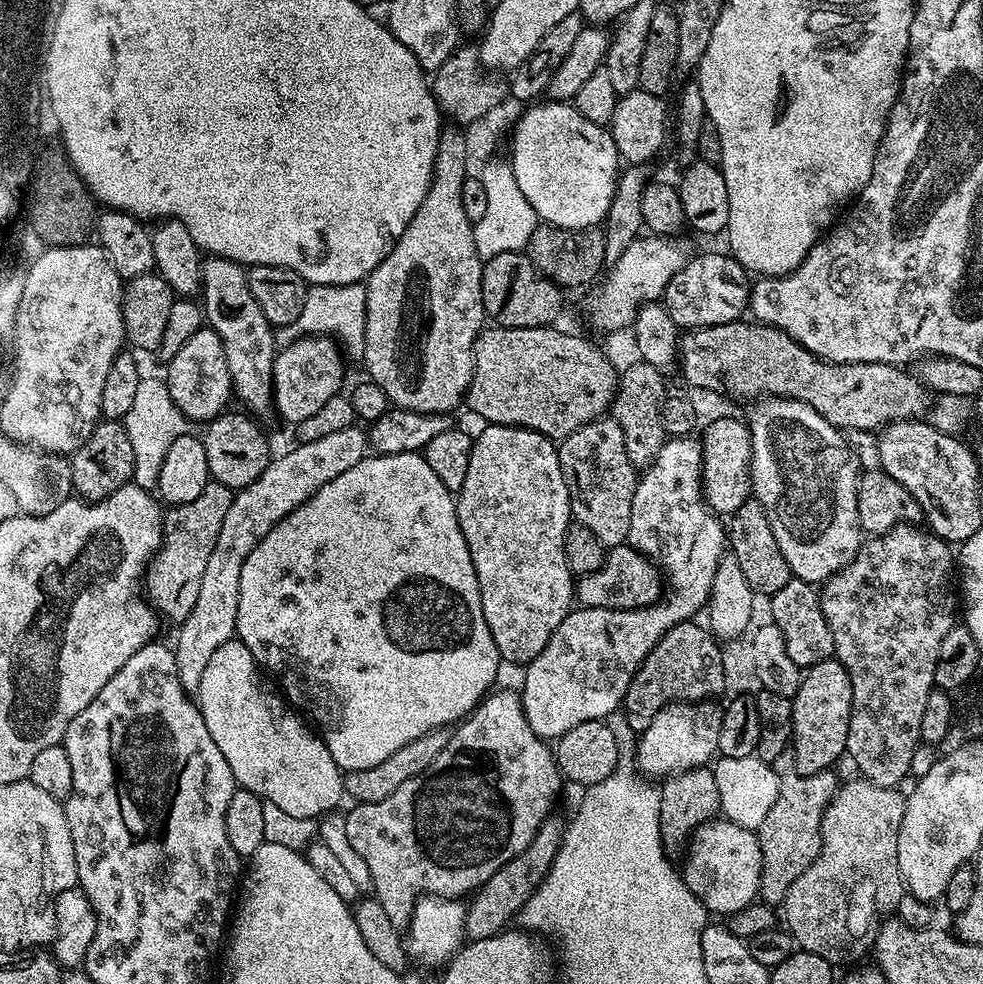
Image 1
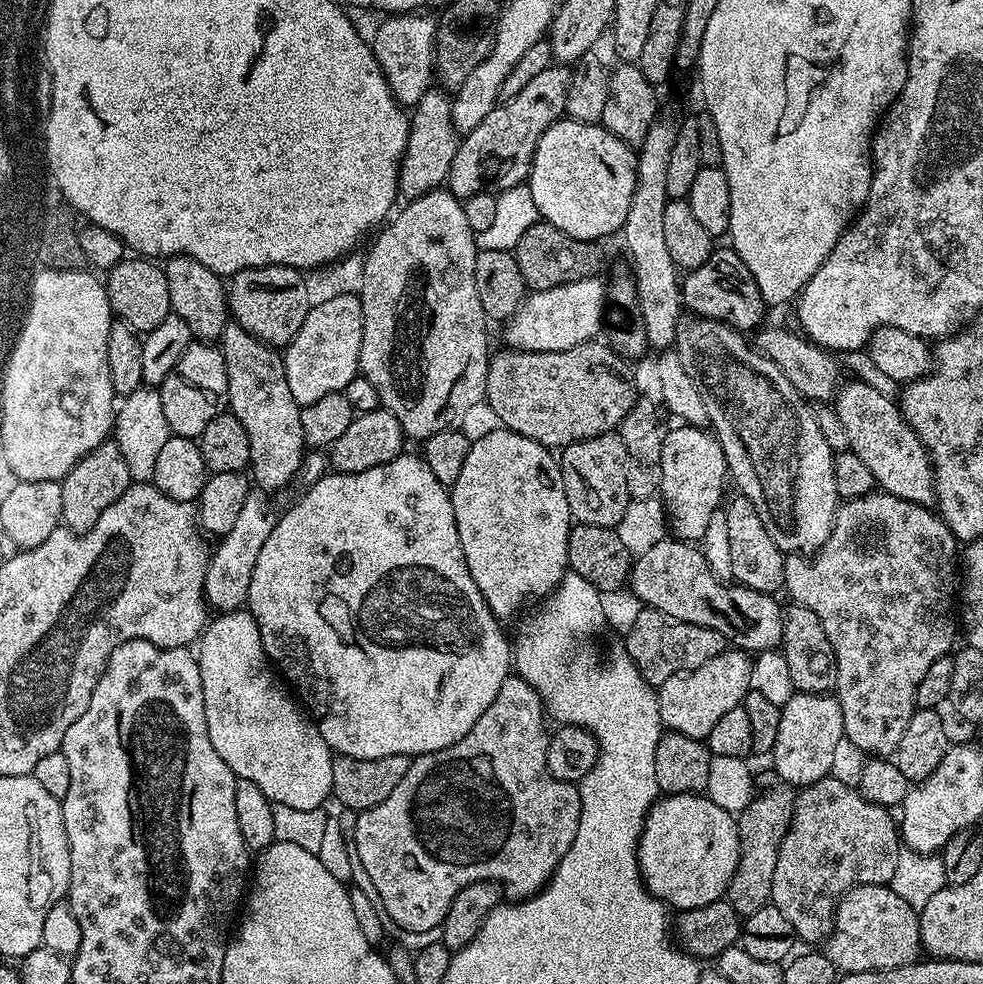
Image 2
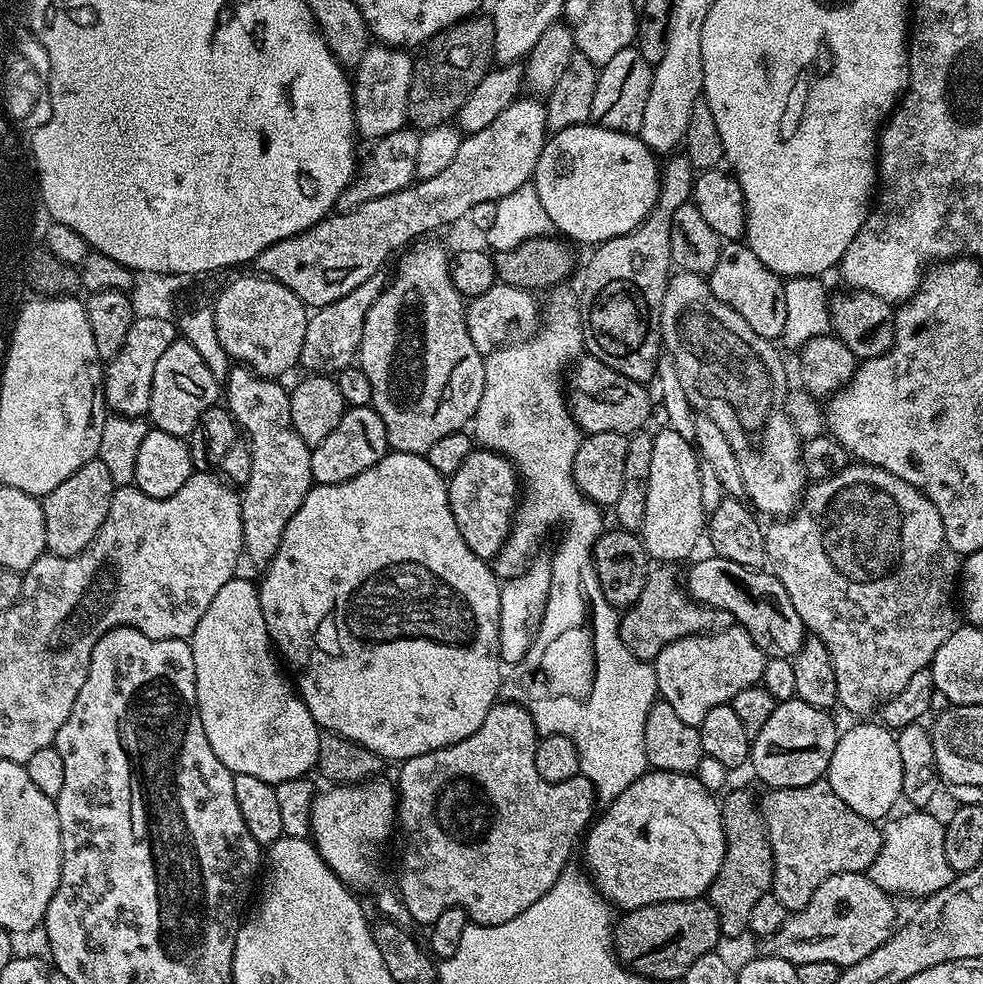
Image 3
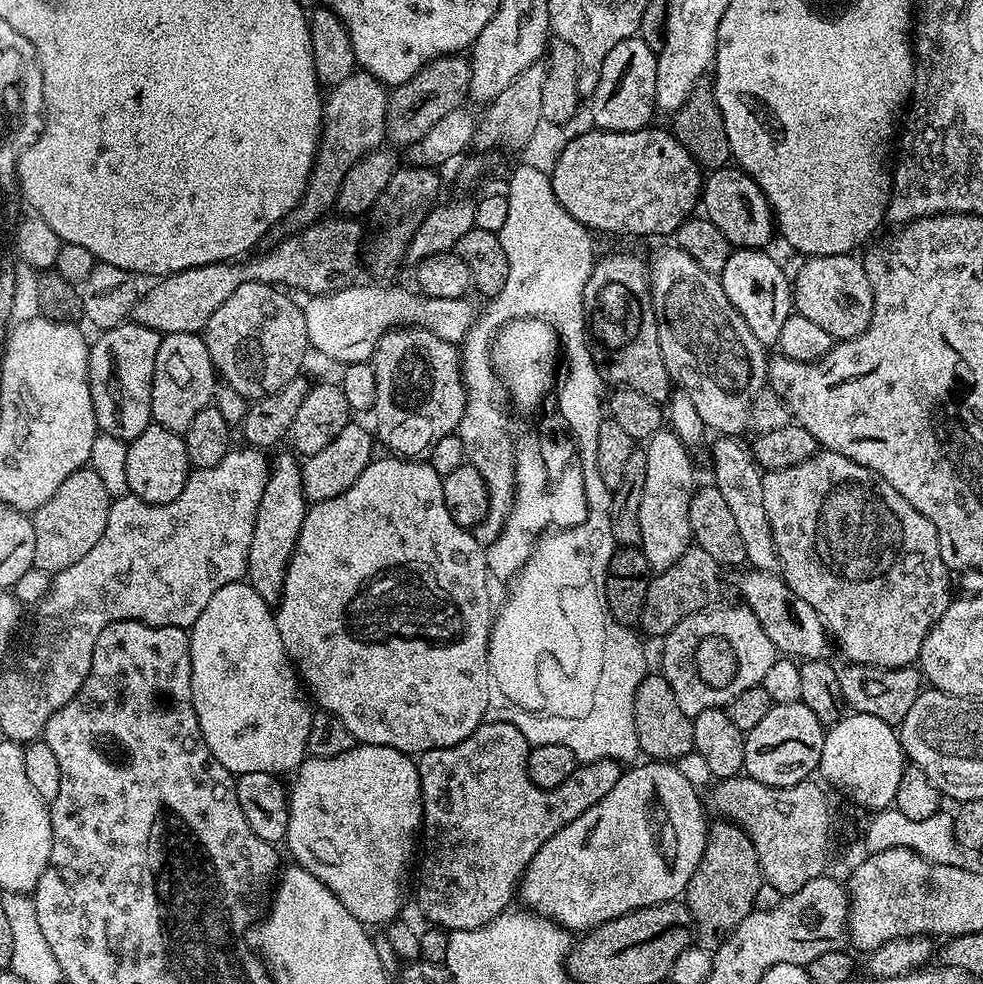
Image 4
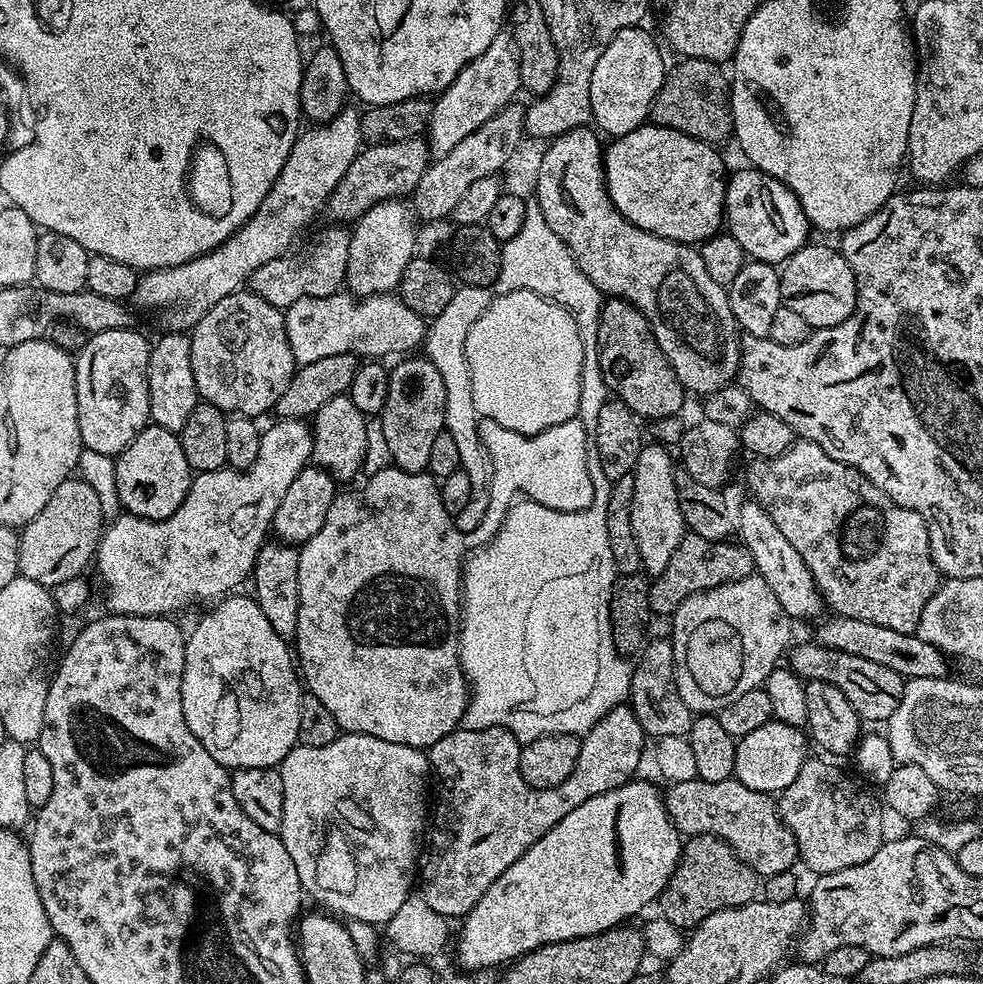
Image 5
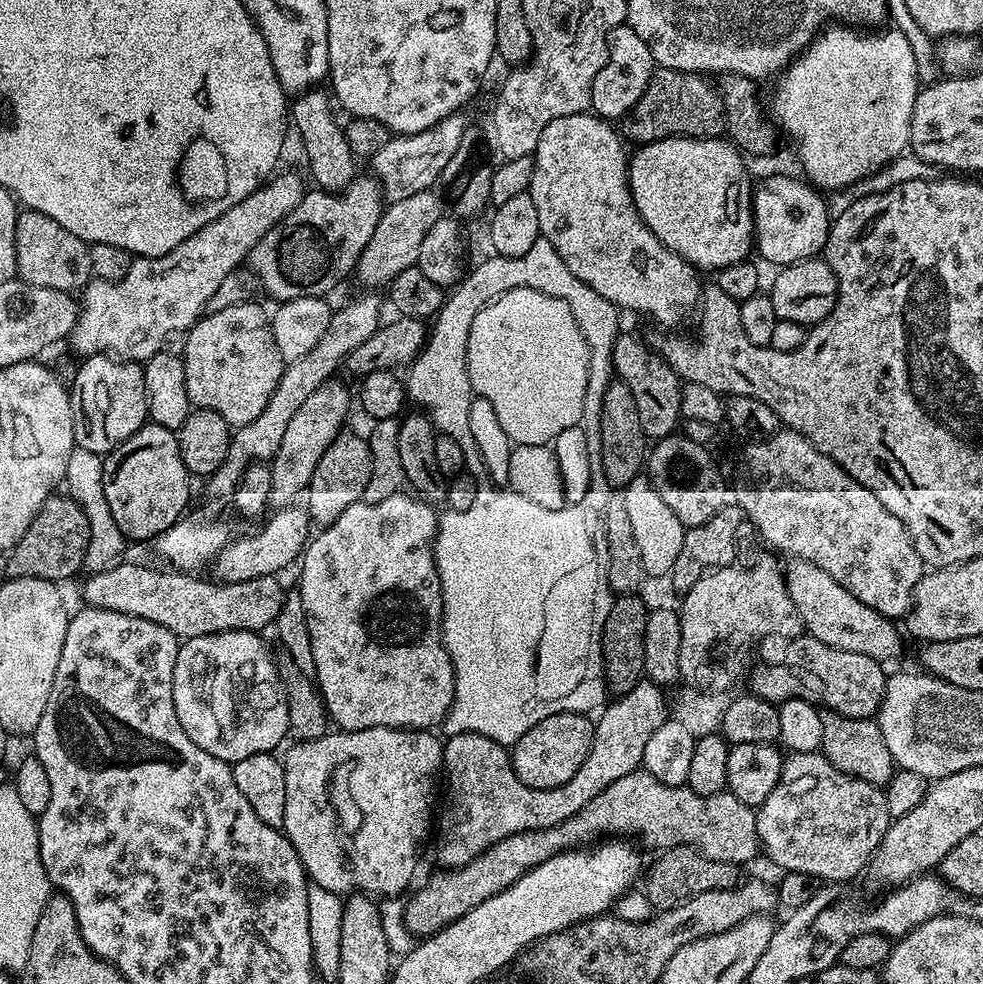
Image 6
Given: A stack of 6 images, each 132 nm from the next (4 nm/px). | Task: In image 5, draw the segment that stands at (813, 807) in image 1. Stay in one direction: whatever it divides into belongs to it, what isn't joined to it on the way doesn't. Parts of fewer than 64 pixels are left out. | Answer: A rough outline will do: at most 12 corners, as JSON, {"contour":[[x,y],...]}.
{"contour":[[687,837],[658,901],[681,930],[753,903],[756,871],[722,838]]}

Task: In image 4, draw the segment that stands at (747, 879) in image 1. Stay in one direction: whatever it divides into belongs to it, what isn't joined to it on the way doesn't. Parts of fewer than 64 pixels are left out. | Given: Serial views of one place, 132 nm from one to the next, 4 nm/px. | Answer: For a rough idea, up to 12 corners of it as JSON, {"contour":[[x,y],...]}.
{"contour":[[637,763],[534,854],[518,896],[583,934],[683,897],[710,827]]}

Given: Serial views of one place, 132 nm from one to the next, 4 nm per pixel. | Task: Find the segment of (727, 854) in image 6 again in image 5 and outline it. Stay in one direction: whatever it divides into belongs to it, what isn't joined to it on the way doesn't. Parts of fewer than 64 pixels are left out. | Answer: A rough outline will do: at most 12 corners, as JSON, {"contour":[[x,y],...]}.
{"contour":[[734,778],[668,784],[685,837],[722,838],[757,877],[797,867],[769,793]]}

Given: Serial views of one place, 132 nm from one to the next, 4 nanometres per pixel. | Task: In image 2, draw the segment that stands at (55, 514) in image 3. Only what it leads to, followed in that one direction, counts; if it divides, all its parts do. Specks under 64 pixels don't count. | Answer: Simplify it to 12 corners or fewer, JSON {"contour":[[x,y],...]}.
{"contour":[[115,439],[60,481],[63,527],[85,532],[133,484]]}

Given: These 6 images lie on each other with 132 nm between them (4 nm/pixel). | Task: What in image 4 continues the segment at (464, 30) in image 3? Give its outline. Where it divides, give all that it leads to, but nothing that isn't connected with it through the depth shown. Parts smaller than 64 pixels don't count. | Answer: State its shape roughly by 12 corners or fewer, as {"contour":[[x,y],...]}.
{"contour":[[467,55],[440,56],[389,91],[387,143],[426,138],[469,99]]}

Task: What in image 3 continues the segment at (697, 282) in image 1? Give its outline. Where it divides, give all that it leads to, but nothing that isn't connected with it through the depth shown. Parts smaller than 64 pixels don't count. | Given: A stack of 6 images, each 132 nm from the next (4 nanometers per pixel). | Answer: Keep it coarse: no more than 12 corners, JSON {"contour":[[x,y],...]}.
{"contour":[[725,243],[707,281],[754,334],[781,339],[785,281],[747,243]]}

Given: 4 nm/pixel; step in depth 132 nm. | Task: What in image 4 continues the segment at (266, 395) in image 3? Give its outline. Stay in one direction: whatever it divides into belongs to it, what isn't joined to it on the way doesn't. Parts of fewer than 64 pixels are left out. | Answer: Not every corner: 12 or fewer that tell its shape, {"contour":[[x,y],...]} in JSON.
{"contour":[[271,457],[246,582],[270,606],[306,511],[301,461]]}

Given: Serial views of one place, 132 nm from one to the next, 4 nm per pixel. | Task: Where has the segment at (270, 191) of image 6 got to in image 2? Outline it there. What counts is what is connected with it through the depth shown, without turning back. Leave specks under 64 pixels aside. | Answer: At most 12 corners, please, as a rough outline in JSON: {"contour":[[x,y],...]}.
{"contour":[[392,14],[370,36],[402,106],[434,84],[431,15]]}

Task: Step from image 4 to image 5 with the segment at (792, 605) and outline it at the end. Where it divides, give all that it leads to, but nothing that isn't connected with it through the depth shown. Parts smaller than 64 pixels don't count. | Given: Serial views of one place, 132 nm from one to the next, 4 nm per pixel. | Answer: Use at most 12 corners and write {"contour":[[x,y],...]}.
{"contour":[[829,615],[815,643],[890,666],[945,678],[949,657],[910,632]]}

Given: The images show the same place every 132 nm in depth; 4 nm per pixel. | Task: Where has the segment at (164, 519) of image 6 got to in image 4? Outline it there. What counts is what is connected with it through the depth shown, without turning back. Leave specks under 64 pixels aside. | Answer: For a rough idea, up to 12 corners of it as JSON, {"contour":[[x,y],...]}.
{"contour":[[155,422],[128,444],[126,482],[174,502],[190,465],[183,435]]}

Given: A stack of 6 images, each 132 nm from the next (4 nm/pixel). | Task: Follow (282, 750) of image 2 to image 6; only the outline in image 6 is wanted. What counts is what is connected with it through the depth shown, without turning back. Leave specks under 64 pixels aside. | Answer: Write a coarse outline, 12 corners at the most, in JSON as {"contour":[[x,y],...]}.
{"contour":[[255,631],[184,640],[174,710],[206,754],[275,753],[288,693]]}

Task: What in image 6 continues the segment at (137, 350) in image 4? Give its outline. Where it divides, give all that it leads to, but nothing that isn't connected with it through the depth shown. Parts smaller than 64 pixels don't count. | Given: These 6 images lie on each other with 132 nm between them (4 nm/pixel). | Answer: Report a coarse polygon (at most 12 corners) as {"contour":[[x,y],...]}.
{"contour":[[108,354],[76,372],[76,447],[107,454],[148,420],[144,370]]}

